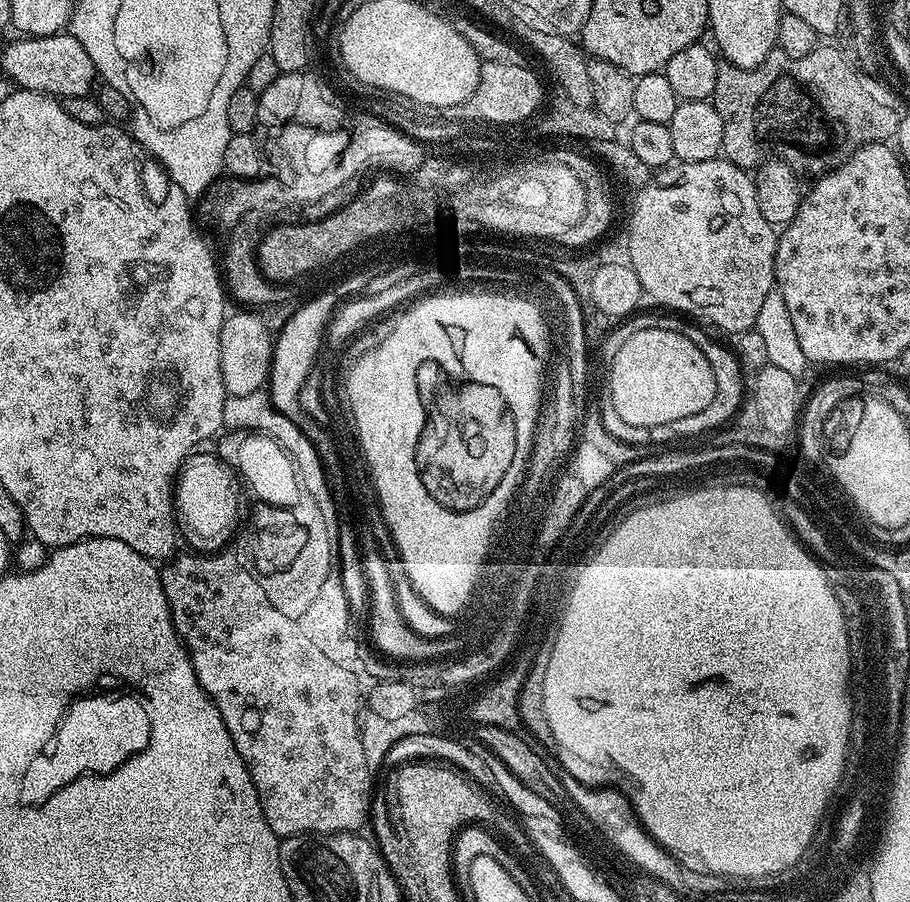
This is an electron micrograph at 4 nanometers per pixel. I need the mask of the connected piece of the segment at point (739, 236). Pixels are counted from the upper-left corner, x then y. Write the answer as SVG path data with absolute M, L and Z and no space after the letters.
M723 158L679 161L659 169L635 196L628 216L626 260L638 274L643 295L665 304L668 307L665 309L697 316L692 318L705 320L700 322L713 324L724 332L739 334L755 329L758 309L766 294L774 290L774 254L778 239L777 229L766 222L762 210L758 210L755 179L745 169Z

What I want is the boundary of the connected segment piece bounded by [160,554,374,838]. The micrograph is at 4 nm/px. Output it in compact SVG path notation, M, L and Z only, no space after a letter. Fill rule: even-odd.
M189 554L190 556L177 555L167 561L160 568L160 581L162 590L166 594L168 608L172 612L172 621L176 627L176 633L180 635L180 643L188 651L188 657L192 659L194 674L206 690L206 694L211 700L216 701L218 714L222 714L222 722L226 722L226 730L234 738L234 746L238 754L242 754L242 762L250 770L250 778L258 790L258 798L262 810L266 814L266 822L270 822L270 830L281 838L290 836L302 836L305 834L323 834L325 832L356 832L364 824L364 819L368 816L368 803L374 800L374 773L367 772L344 772L344 768L364 768L366 755L363 753L363 742L361 740L361 720L362 717L356 713L356 680L344 672L344 668L336 668L336 664L331 664L329 660L324 660L284 616L280 616L280 611L273 607L273 604L266 602L265 592L260 592L258 581L252 575L245 575L244 571L239 571L239 559L235 555L224 556L225 554ZM344 780L364 780L364 784L344 784Z

